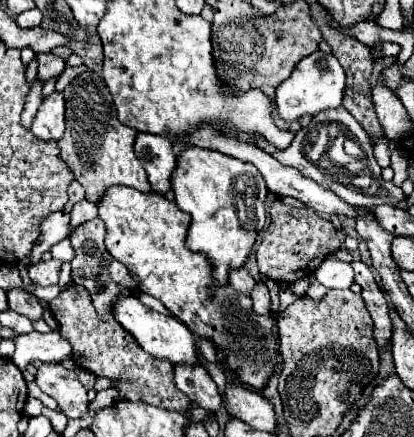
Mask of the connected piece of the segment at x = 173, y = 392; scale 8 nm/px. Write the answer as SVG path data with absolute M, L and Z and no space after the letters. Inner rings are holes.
M74 283L68 285L54 301L50 301L50 311L60 323L60 335L72 345L72 361L96 377L110 379L118 389L120 399L144 401L160 409L190 413L190 399L174 385L172 365L168 361L154 361L154 357L142 353L142 347L122 329L122 325L118 325L118 321L98 319L88 289Z

